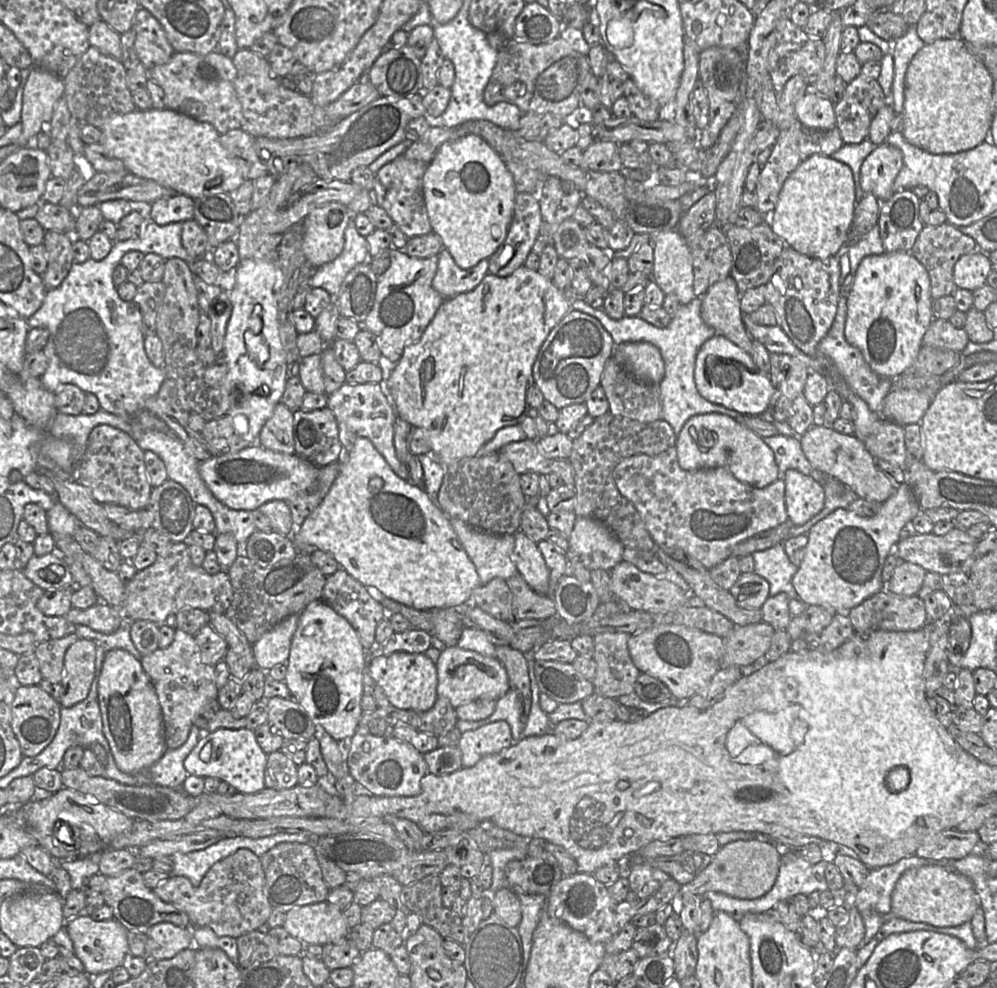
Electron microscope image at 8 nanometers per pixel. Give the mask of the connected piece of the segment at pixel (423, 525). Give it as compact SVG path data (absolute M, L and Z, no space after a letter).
M358 437L353 448L344 452L340 460L338 476L332 483L330 490L320 505L304 520L302 525L295 527L298 542L313 545L329 553L351 577L372 591L378 591L385 597L399 602L419 611L430 609L446 609L457 607L470 602L472 591L482 583L476 572L475 566L468 557L455 531L452 528L450 518L433 501L423 487L413 484L409 480L401 479L378 452L372 442L366 437Z

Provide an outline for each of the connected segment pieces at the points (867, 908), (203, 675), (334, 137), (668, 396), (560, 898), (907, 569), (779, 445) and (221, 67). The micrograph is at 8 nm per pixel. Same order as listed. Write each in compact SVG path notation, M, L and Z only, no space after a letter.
M913 855L910 857L902 858L895 864L872 869L870 872L868 872L865 882L861 887L859 887L857 893L852 896L850 901L848 901L850 906L855 907L859 911L865 925L865 934L862 940L862 945L860 945L857 949L857 970L865 964L877 944L879 944L879 942L881 942L884 938L893 933L909 932L914 930L927 930L954 936L960 939L970 949L975 949L979 946L973 934L971 922L965 922L954 927L936 927L923 922L908 921L896 917L892 914L891 896L893 889L901 875L909 869L926 865L946 866L947 863L944 860L924 859Z
M175 628L174 639L169 646L141 656L140 662L159 700L167 749L179 748L186 742L197 713L209 701L217 698L219 689L215 667L203 662L194 636L178 628Z
M416 93L405 98L380 96L325 132L290 139L259 136L255 138L254 148L258 158L267 167L268 174L274 176L276 180L288 171L291 162L301 162L309 164L319 179L349 181L354 169L360 166L368 167L382 153L404 141L406 139L405 129L407 124L412 119L425 115L422 93Z
M695 297L690 303L681 305L672 316L670 324L665 328L658 328L643 320L640 316L627 316L621 319L612 319L603 308L594 308L583 298L571 300L571 308L587 313L602 324L611 335L615 345L625 342L648 342L655 345L663 358L665 374L658 384L660 403L662 407L662 420L670 424L676 436L692 416L708 413L719 413L741 421L743 415L724 406L714 404L704 399L697 391L694 370L696 356L701 346L717 334L716 330L705 324L701 317L701 297Z
M578 872L564 876L549 892L545 911L552 919L581 932L589 940L605 944L631 922L635 915L656 912L663 905L678 898L681 887L676 880L670 878L654 894L638 903L628 903L625 900L617 902L609 893L607 886L596 880L593 874Z
M901 562L893 572L884 590L906 597L917 595L927 571L918 564Z
M777 434L763 438L764 442L773 450L778 466L778 478L784 479L789 469L794 469L806 476L818 479L818 473L804 454L800 437Z
M216 49L206 55L175 51L168 63L147 71L148 78L163 89L166 108L186 114L195 120L208 122L220 135L241 128L245 118L234 87L236 68L232 59Z

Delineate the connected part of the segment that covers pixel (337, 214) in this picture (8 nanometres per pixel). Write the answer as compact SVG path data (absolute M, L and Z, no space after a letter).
M328 202L312 209L303 219L302 251L313 268L333 261L345 243L345 229L353 216L339 202Z

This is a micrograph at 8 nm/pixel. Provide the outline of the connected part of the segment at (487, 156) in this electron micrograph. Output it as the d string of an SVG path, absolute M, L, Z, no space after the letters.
M468 134L444 143L427 164L422 178L422 190L432 232L439 235L443 248L449 251L460 268L469 269L482 259L488 259L504 242L513 218L518 192L502 157L480 136Z

